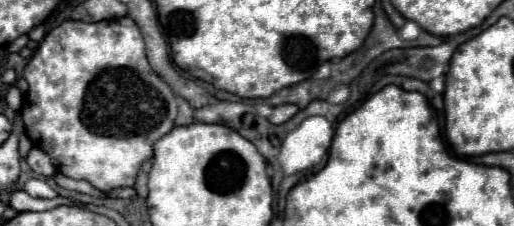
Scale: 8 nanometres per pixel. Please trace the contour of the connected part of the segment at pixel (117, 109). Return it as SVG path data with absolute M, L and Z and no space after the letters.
M131 17L105 19L99 23L73 19L59 23L40 42L23 77L29 83L21 107L27 137L51 157L59 173L71 179L89 181L99 191L133 187L139 165L153 155L153 143L175 127L175 95L155 71L151 83L151 65L145 55L143 35Z

